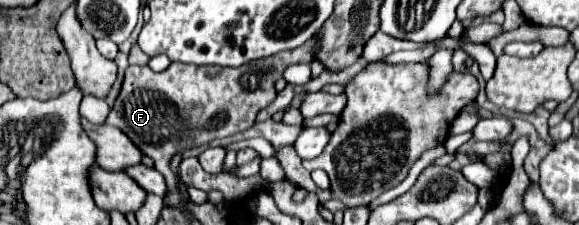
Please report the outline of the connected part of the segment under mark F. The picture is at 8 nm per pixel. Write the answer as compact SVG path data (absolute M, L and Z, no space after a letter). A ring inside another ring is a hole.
M319 35L311 37L297 49L275 53L271 57L251 61L249 65L219 67L215 75L209 75L209 65L171 63L171 67L163 73L155 73L149 65L129 67L125 71L123 89L105 123L119 127L147 157L155 161L155 169L167 175L169 199L165 199L165 203L171 207L179 207L177 179L169 177L167 167L173 153L187 151L191 147L249 129L255 121L257 111L267 107L275 99L275 81L283 77L287 65L311 63L315 59L313 53L317 53L317 41ZM177 109L183 113L185 119L179 141Z

